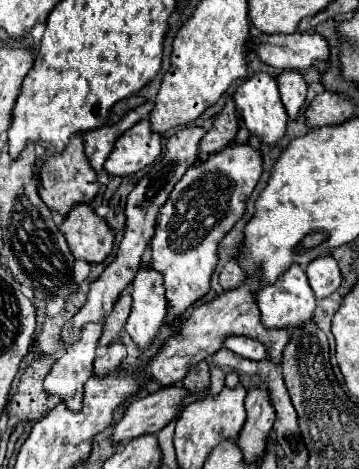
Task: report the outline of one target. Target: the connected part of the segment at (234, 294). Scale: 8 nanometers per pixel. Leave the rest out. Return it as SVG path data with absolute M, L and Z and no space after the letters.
M240 284L234 290L226 290L224 294L220 294L216 300L196 306L192 316L182 324L182 332L174 338L170 338L164 348L160 350L160 354L146 366L146 372L152 374L152 378L162 386L162 384L176 384L180 380L186 378L190 366L212 358L224 344L226 338L230 336L250 336L256 338L258 342L262 342L266 346L268 358L274 364L282 362L282 348L288 344L288 330L280 328L280 330L270 330L266 326L262 326L260 320L260 310L256 304L256 296L250 290L248 284Z

